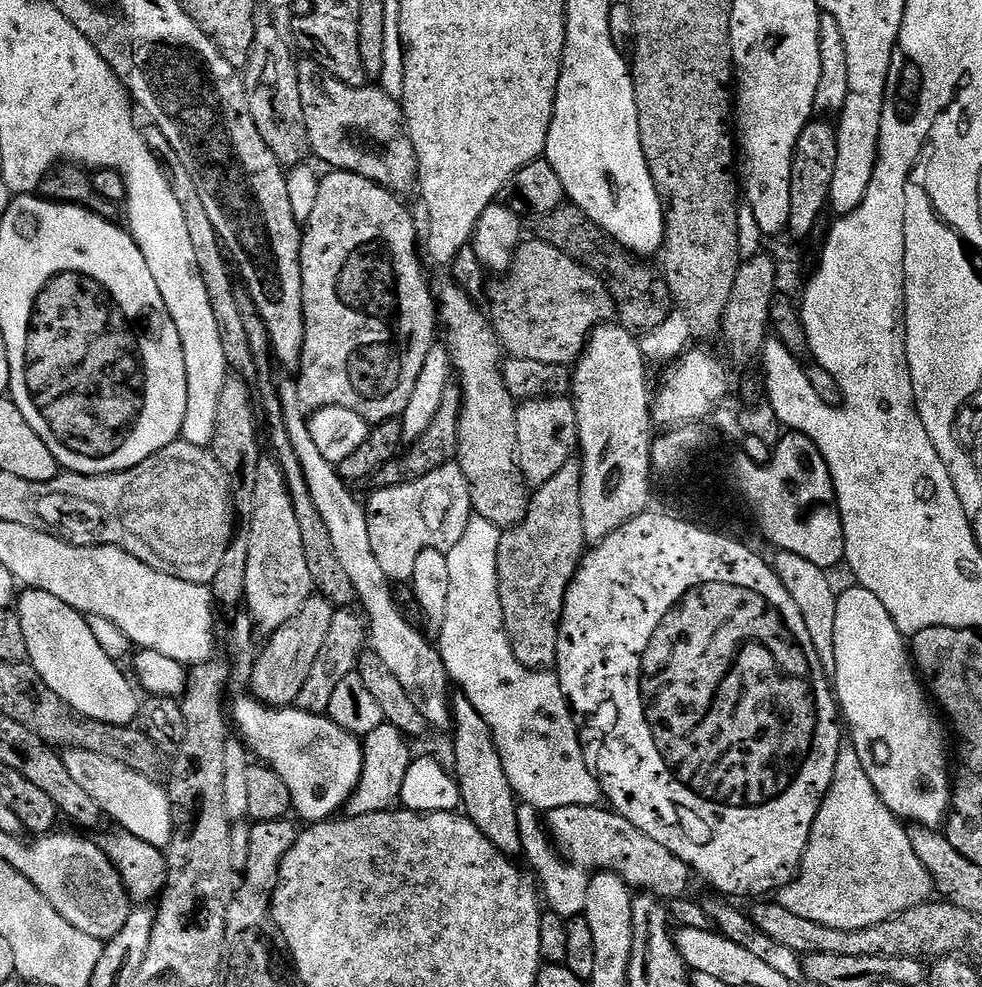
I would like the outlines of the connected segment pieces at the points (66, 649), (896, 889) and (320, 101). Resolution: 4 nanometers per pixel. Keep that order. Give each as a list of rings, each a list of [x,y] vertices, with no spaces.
[[[24,588],[19,593],[14,610],[20,616],[22,634],[26,634],[27,663],[38,670],[42,682],[46,682],[46,686],[50,686],[50,690],[54,690],[54,694],[58,694],[62,702],[66,702],[86,718],[94,718],[107,724],[132,724],[135,716],[137,719],[141,715],[142,696],[137,685],[130,676],[128,681],[127,674],[120,669],[121,665],[112,660],[106,650],[102,650],[97,629],[88,625],[90,620],[85,613],[66,606],[62,598],[54,598],[54,594],[46,594],[46,590],[41,588]]]
[[[851,746],[841,747],[830,790],[824,795],[818,818],[814,818],[812,823],[804,861],[793,880],[779,889],[779,904],[786,906],[786,910],[791,910],[793,914],[810,918],[810,922],[822,922],[822,926],[834,926],[838,930],[862,930],[931,901],[934,896],[932,875],[926,866],[922,866],[922,862],[918,862],[918,854],[914,854],[908,834],[909,829],[900,817],[888,809],[886,802],[882,802],[866,770],[862,770],[862,758],[858,758],[858,750]]]
[[[316,70],[313,76],[305,75],[300,81],[300,89],[307,120],[308,143],[314,156],[316,152],[318,159],[329,164],[329,169],[362,174],[362,178],[370,178],[390,192],[405,194],[417,187],[420,175],[414,142],[410,142],[408,137],[401,101],[392,98],[380,86],[372,87],[355,88],[323,70]]]

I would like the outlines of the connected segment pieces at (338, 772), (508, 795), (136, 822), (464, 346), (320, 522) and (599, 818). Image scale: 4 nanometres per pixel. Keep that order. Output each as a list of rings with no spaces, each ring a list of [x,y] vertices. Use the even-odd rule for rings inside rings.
[[[251,694],[240,696],[230,704],[230,720],[238,731],[239,739],[243,740],[245,748],[257,761],[269,765],[290,786],[292,806],[295,815],[300,815],[304,822],[319,822],[331,820],[336,812],[345,807],[352,792],[358,786],[362,774],[362,762],[364,761],[364,749],[357,737],[351,736],[346,730],[342,730],[327,715],[316,715],[304,712],[298,707],[272,708],[263,704]]]
[[[462,694],[451,701],[452,714],[452,756],[456,759],[454,779],[460,785],[460,802],[463,815],[490,838],[498,851],[513,858],[521,855],[520,835],[518,834],[518,801],[510,782],[506,778],[506,770],[502,770],[502,758],[498,754],[496,744],[492,741],[486,722],[482,722],[482,714],[474,710],[474,706]]]
[[[69,748],[63,753],[66,770],[98,802],[101,813],[108,816],[123,831],[134,834],[134,838],[142,838],[142,842],[150,842],[150,846],[164,850],[172,841],[174,831],[174,809],[168,797],[167,787],[150,776],[143,776],[130,766],[122,766],[122,762],[114,762],[110,758],[102,758],[102,754],[90,754],[90,750]]]
[[[446,281],[440,290],[437,289],[436,297],[439,304],[438,320],[441,325],[448,327],[446,343],[448,353],[452,355],[453,369],[458,373],[458,383],[462,393],[460,406],[460,433],[458,434],[458,450],[455,463],[459,464],[462,474],[466,474],[466,482],[470,486],[472,511],[475,515],[494,522],[501,530],[513,528],[526,518],[526,510],[530,499],[530,488],[516,459],[518,446],[518,418],[516,409],[518,401],[510,394],[504,381],[502,368],[502,345],[500,338],[492,327],[491,319],[480,308],[476,308],[475,299],[464,292],[453,281]]]
[[[264,380],[258,384],[258,392],[264,395],[262,400],[262,412],[268,415],[268,428],[266,424],[267,441],[272,442],[271,451],[286,478],[286,486],[290,498],[294,502],[294,515],[298,518],[298,526],[302,533],[302,550],[306,550],[306,567],[310,569],[315,591],[328,599],[337,609],[347,608],[357,603],[354,582],[346,574],[346,569],[340,565],[340,561],[334,551],[334,545],[330,539],[330,533],[326,527],[326,521],[322,514],[318,514],[318,506],[314,506],[314,497],[310,494],[310,486],[306,486],[306,474],[302,472],[302,462],[298,460],[298,450],[294,450],[294,442],[290,442],[290,430],[286,430],[286,418],[282,402],[280,401],[280,389],[274,383]],[[269,432],[269,436],[268,436]]]
[[[562,806],[558,810],[547,813],[546,827],[560,855],[576,868],[615,872],[628,883],[629,888],[655,896],[665,902],[689,895],[688,883],[694,880],[694,876],[688,865],[683,864],[674,854],[670,854],[666,846],[658,846],[654,838],[642,834],[638,826],[626,822],[626,818],[622,818],[614,810],[604,806]]]

